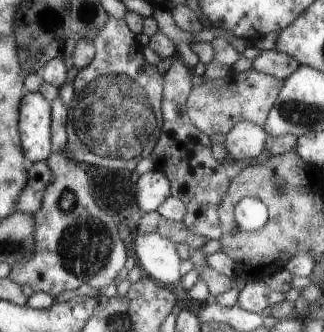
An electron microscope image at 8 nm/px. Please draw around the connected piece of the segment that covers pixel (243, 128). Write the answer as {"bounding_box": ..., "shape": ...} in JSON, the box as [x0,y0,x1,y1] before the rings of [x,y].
{"bounding_box":[224,121,269,160],"shape":[[[240,121],[230,132],[224,142],[225,149],[234,160],[251,160],[266,149],[269,135],[263,126]]]}

